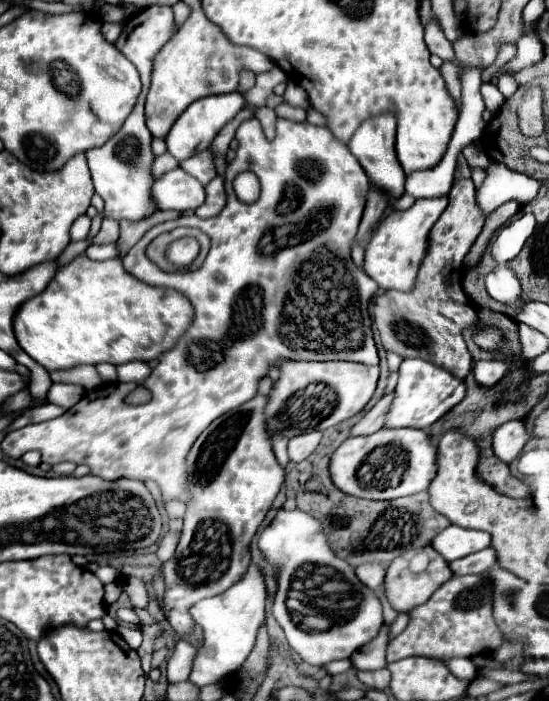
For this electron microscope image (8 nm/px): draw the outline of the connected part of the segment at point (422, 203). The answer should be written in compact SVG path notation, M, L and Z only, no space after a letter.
M447 197L439 199L419 199L407 211L395 211L385 217L373 231L369 245L365 247L365 263L363 271L377 281L381 289L397 289L397 291L411 291L415 285L417 269L427 253L429 245L429 231L447 207Z

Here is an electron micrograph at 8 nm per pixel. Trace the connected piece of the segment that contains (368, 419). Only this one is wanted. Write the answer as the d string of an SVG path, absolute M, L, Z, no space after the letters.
M387 393L367 415L361 417L359 423L353 425L351 435L371 435L379 431L385 425L385 415L389 413L391 403L393 403L393 393Z

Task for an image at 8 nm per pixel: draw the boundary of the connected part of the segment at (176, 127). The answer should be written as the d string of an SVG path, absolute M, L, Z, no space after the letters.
M227 93L227 95L211 95L211 97L203 97L193 101L173 123L173 127L169 129L167 137L165 137L165 145L167 145L167 153L171 153L177 161L183 161L191 155L195 155L197 151L207 149L207 145L213 141L213 137L219 133L219 129L229 123L243 107L247 105L245 97L241 93Z

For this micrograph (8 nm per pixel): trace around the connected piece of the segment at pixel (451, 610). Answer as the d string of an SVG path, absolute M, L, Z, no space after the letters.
M453 575L443 583L427 603L409 613L407 629L387 645L387 663L413 655L435 657L475 657L495 651L503 637L491 619L491 583L483 575Z

